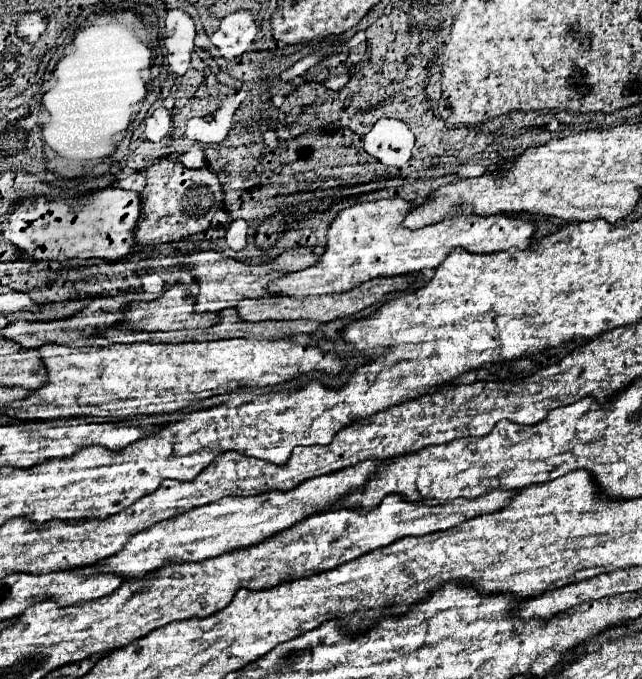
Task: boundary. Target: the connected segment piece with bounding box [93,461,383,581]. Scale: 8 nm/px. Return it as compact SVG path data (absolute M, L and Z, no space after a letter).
M361 461L349 469L343 469L341 473L329 473L325 477L315 477L313 481L303 481L289 493L263 493L261 497L223 497L213 505L203 505L175 515L173 519L159 521L153 527L133 535L119 553L99 561L93 571L113 573L125 581L133 581L145 579L149 573L159 571L171 563L203 561L233 549L257 545L281 529L289 529L307 515L331 507L333 501L341 499L345 493L363 487L379 465L383 465L383 461Z

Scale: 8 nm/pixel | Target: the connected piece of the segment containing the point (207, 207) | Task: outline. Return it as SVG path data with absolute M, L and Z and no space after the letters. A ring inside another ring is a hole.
M167 157L155 159L151 167L145 169L147 173L147 187L141 195L141 223L137 225L137 243L147 247L157 247L161 243L171 243L171 241L181 241L187 239L195 233L207 231L215 213L223 207L223 189L217 179L217 175L209 169L187 169L179 161L171 161Z

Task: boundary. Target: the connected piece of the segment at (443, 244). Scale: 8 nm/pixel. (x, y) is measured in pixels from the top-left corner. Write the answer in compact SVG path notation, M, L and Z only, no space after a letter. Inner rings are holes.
M401 197L393 199L381 199L373 203L355 203L347 209L343 209L327 233L327 249L321 255L321 265L313 265L309 269L303 269L301 273L291 273L289 277L281 277L273 289L277 289L279 295L289 297L305 297L305 295L329 295L329 293L341 293L351 291L357 285L371 281L375 277L395 277L395 275L407 275L407 273L419 273L423 269L437 269L451 251L465 249L469 253L499 253L509 251L511 247L527 249L533 241L533 233L537 227L529 221L509 217L509 215L489 215L481 217L475 213L455 213L447 215L441 223L423 227L423 229L405 229L403 219L413 209L413 205L421 205L421 201L405 201Z

